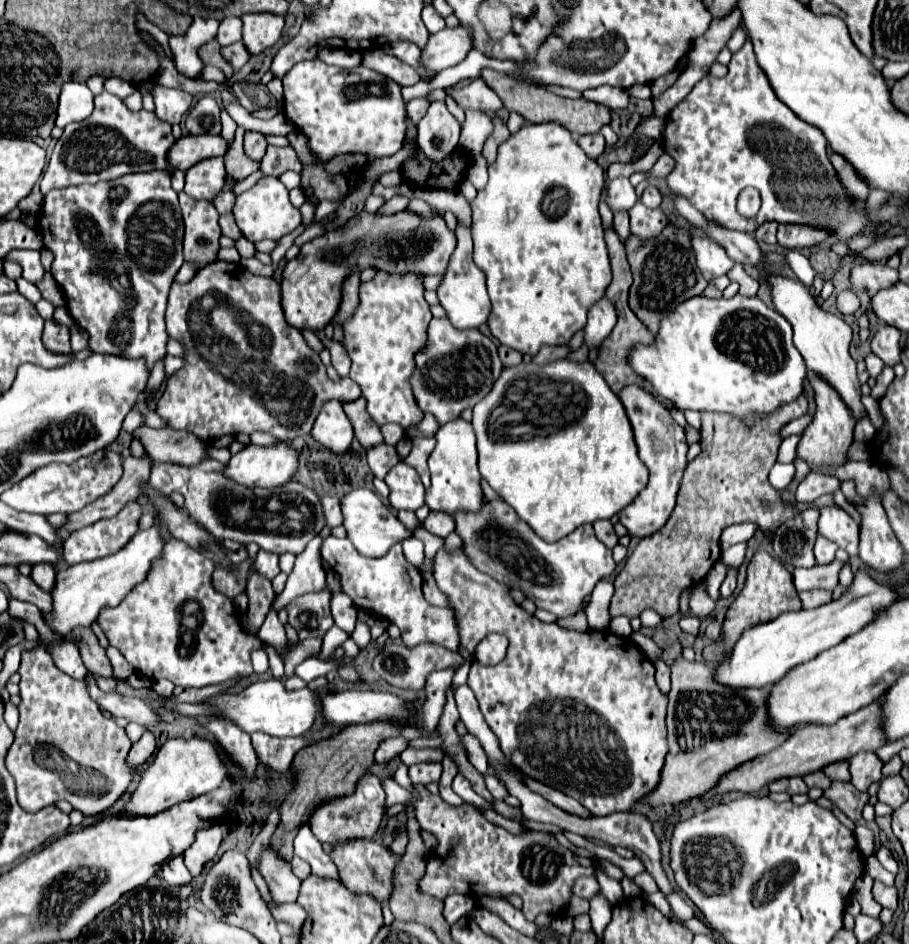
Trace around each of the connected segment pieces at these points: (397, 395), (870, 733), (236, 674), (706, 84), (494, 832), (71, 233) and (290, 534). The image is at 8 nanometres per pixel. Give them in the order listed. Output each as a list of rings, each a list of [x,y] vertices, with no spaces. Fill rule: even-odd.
[[[380,272],[374,280],[360,284],[360,304],[352,318],[342,324],[342,346],[352,360],[350,378],[362,388],[362,396],[368,402],[368,414],[376,424],[396,422],[402,428],[412,428],[422,422],[424,412],[414,400],[410,376],[416,366],[414,356],[426,344],[430,320],[432,312],[424,298],[420,274],[408,272],[394,276]]]
[[[870,704],[864,706],[862,710],[848,714],[844,718],[840,718],[836,724],[830,726],[798,726],[794,728],[794,732],[790,734],[790,738],[774,748],[772,752],[766,752],[762,756],[756,756],[744,764],[740,764],[738,768],[726,772],[726,776],[720,778],[720,782],[708,790],[706,794],[698,796],[698,800],[710,800],[718,794],[724,792],[758,792],[762,788],[766,788],[770,782],[780,780],[780,778],[790,778],[790,776],[806,776],[812,772],[822,770],[826,764],[834,764],[840,760],[850,760],[854,754],[864,752],[864,750],[878,750],[882,744],[886,744],[882,732],[880,732],[880,708],[878,704]]]
[[[172,538],[168,544],[164,544],[162,556],[154,560],[146,580],[136,584],[118,606],[102,608],[96,622],[110,640],[110,646],[118,648],[138,674],[150,680],[168,678],[170,682],[182,688],[222,684],[252,674],[250,652],[260,648],[260,640],[254,634],[242,630],[232,600],[214,590],[210,580],[214,568],[216,564],[210,558],[206,558],[200,550],[188,546],[182,540]]]
[[[746,40],[746,44],[732,54],[728,74],[724,78],[714,78],[710,74],[704,76],[682,100],[682,104],[668,114],[662,146],[664,152],[676,160],[674,170],[666,178],[668,188],[674,194],[686,196],[700,212],[704,212],[706,218],[716,220],[726,228],[754,234],[754,230],[764,222],[776,220],[778,224],[806,224],[824,228],[838,240],[850,240],[862,230],[874,230],[878,226],[876,220],[870,220],[864,202],[856,204],[856,200],[842,186],[834,166],[830,164],[826,152],[828,140],[822,130],[798,118],[786,104],[782,104],[782,100],[778,100],[778,96],[774,96],[766,74],[758,68],[750,40]],[[746,186],[754,186],[762,196],[762,206],[756,218],[742,218],[736,212],[736,198]]]
[[[384,778],[382,780],[382,788],[386,792],[386,806],[394,806],[394,804],[404,804],[404,800],[408,800],[414,808],[416,808],[416,816],[418,822],[422,826],[422,830],[432,832],[438,838],[438,848],[434,850],[434,856],[448,852],[448,858],[444,862],[444,866],[436,866],[436,858],[434,862],[428,862],[426,866],[426,874],[420,880],[420,888],[424,892],[430,892],[432,896],[438,896],[440,900],[444,900],[448,894],[492,894],[492,896],[506,896],[506,894],[518,894],[522,896],[522,912],[526,916],[526,920],[534,922],[534,918],[538,914],[558,914],[562,910],[566,910],[570,906],[570,898],[572,898],[572,886],[580,876],[592,876],[594,870],[592,868],[582,868],[572,852],[568,848],[564,848],[562,844],[558,844],[558,840],[554,840],[554,836],[550,836],[548,832],[524,832],[524,834],[510,834],[508,830],[488,822],[474,806],[464,804],[464,806],[450,806],[446,804],[438,794],[426,792],[428,790],[424,784],[414,784],[414,790],[418,792],[412,794],[410,790],[402,788],[398,782],[396,786],[392,786],[396,780],[394,778]]]
[[[170,170],[136,172],[108,182],[50,190],[44,196],[38,228],[44,246],[54,252],[52,276],[66,294],[70,316],[78,318],[80,328],[88,332],[90,348],[98,354],[114,354],[130,360],[142,358],[148,370],[162,360],[168,342],[164,326],[168,290],[184,262],[184,224],[178,194],[170,184]],[[88,218],[92,218],[100,230],[100,238],[96,238],[92,248],[80,240],[80,230],[88,228]],[[100,250],[116,252],[120,260],[126,262],[134,296],[120,294],[104,278]],[[126,310],[130,310],[128,316],[122,316]]]
[[[206,460],[196,466],[154,464],[148,484],[162,496],[180,492],[186,500],[184,508],[190,518],[206,528],[214,538],[230,538],[238,540],[240,544],[256,542],[260,548],[276,554],[300,554],[306,544],[316,538],[326,526],[324,510],[314,488],[294,480],[272,490],[238,488],[238,484],[230,484],[230,480],[224,480],[222,462],[218,460]]]

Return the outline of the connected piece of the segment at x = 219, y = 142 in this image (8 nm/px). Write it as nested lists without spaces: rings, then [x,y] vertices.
[[[202,134],[202,136],[182,136],[178,138],[168,154],[166,154],[166,162],[172,170],[188,170],[190,166],[194,166],[196,162],[210,158],[210,156],[224,156],[226,154],[226,140],[222,140],[222,136],[210,136],[210,134]]]

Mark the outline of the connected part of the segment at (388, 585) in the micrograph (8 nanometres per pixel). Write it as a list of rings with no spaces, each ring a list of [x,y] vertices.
[[[328,536],[320,550],[322,558],[332,566],[332,570],[340,576],[342,590],[352,598],[358,608],[370,608],[382,614],[388,622],[396,624],[402,632],[402,640],[406,646],[414,646],[420,642],[436,642],[444,648],[458,650],[458,632],[454,628],[454,620],[450,620],[450,610],[432,606],[422,596],[422,576],[418,568],[406,562],[402,554],[402,546],[396,544],[382,558],[366,558],[362,556],[348,538]]]

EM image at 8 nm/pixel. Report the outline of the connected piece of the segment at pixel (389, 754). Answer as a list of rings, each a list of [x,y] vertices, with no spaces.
[[[388,738],[388,740],[384,740],[384,742],[380,744],[380,748],[376,750],[374,755],[375,761],[386,764],[386,762],[394,760],[406,746],[408,746],[408,740],[406,740],[406,738]]]

